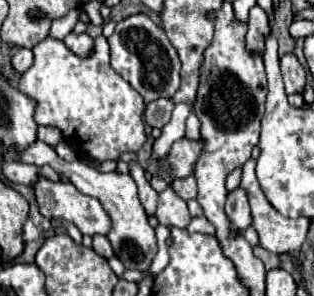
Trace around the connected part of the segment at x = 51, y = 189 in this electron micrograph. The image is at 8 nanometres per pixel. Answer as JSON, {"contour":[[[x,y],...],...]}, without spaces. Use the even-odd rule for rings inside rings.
{"contour":[[[41,176],[35,184],[35,196],[41,214],[49,220],[73,222],[81,234],[89,236],[111,230],[111,218],[99,200],[81,194],[71,182],[51,182]]]}

